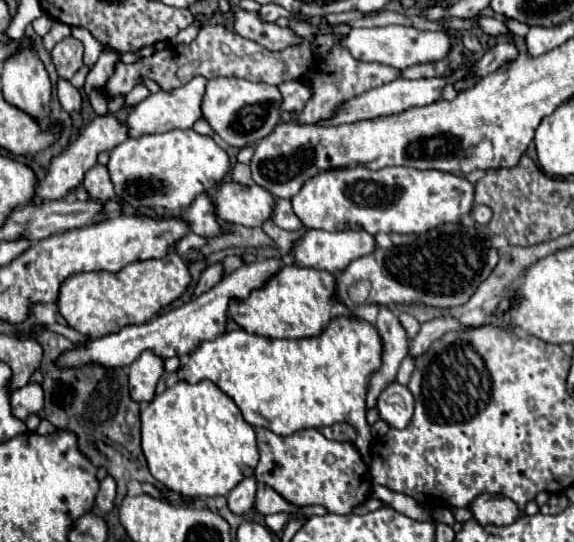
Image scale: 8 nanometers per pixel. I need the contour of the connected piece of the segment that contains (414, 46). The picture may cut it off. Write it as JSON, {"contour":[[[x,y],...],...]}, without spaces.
{"contour":[[[388,25],[372,29],[352,29],[348,35],[342,37],[342,43],[350,49],[352,57],[358,61],[376,61],[398,69],[406,69],[410,65],[434,63],[446,59],[454,45],[454,37],[448,35],[446,31],[418,31],[414,27]]]}

